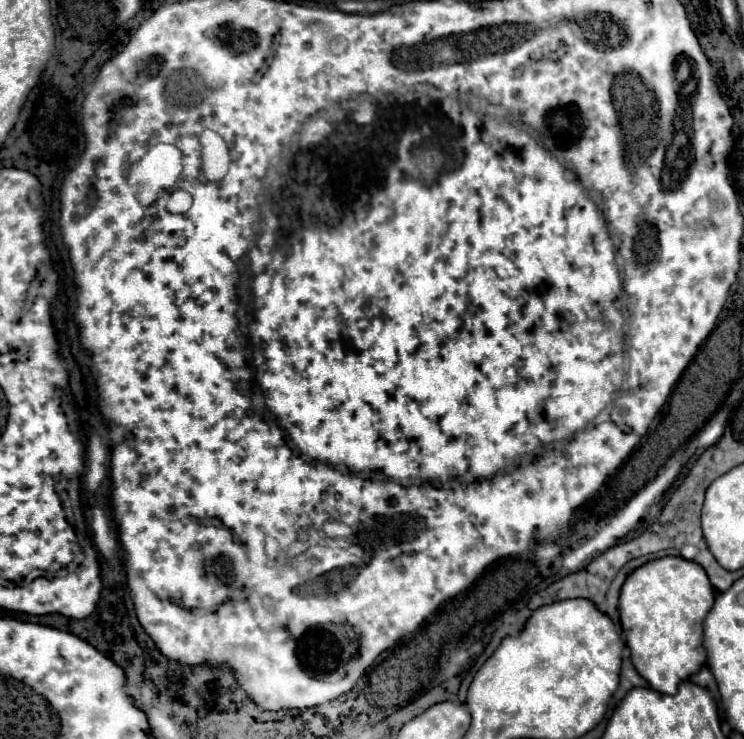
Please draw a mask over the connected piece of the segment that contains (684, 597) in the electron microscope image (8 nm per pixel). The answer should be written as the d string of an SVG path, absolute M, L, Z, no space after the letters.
M662 557L638 567L622 585L620 593L620 621L626 645L632 651L632 663L636 671L658 693L676 693L678 683L686 681L692 673L706 665L706 651L702 647L702 623L714 603L714 587L708 581L706 571L682 557Z

